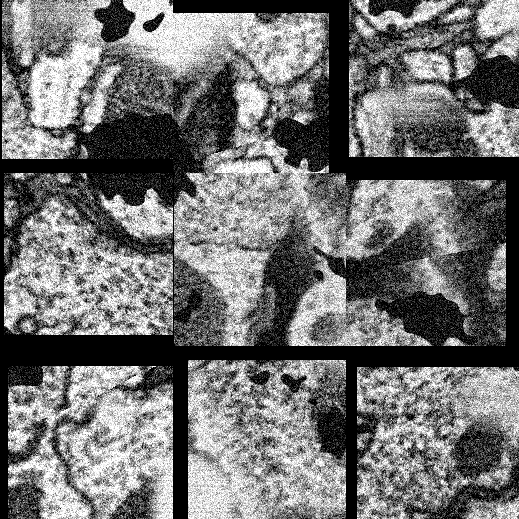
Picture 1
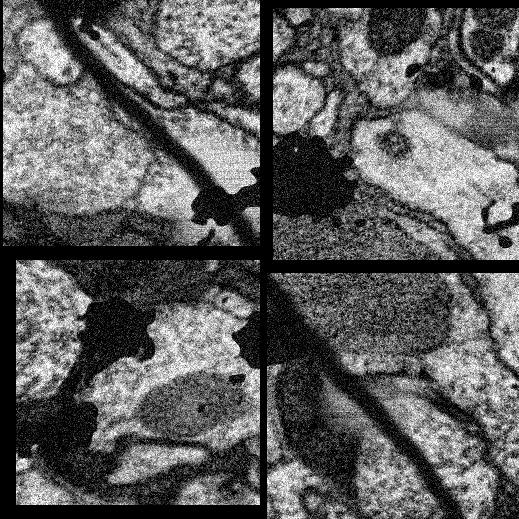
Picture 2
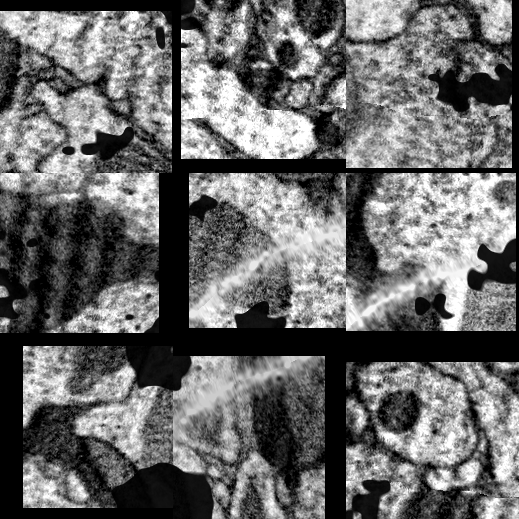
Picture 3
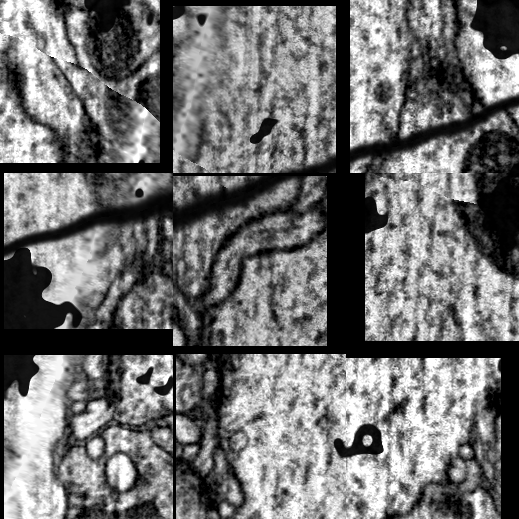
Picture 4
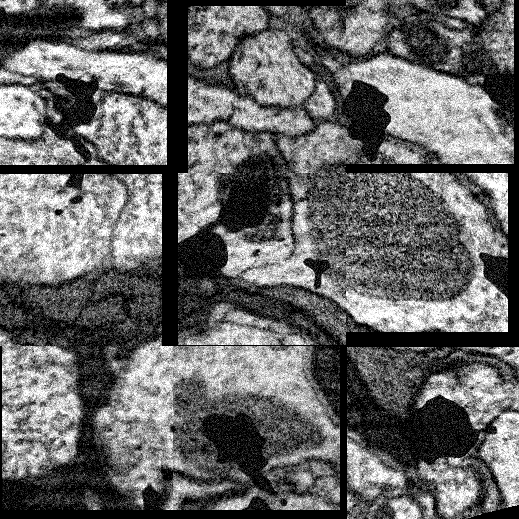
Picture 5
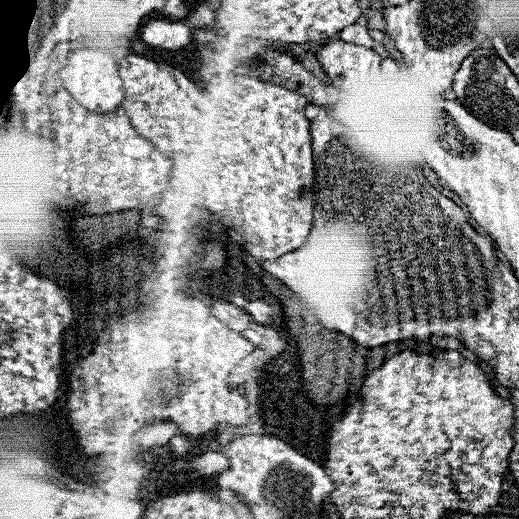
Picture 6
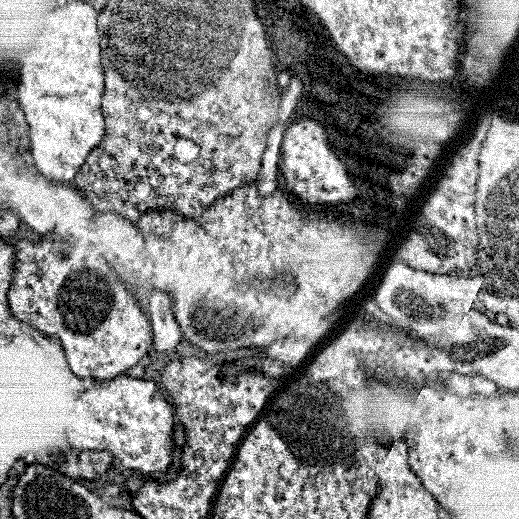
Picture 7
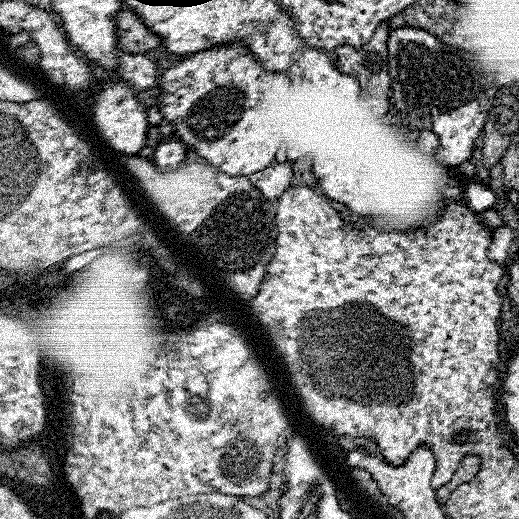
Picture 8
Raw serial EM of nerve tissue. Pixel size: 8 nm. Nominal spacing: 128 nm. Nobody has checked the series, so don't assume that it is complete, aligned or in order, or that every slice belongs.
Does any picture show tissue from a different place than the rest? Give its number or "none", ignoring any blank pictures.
4

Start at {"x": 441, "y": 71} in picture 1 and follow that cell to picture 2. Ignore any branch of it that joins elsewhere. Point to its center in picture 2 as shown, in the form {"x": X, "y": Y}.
{"x": 324, "y": 122}

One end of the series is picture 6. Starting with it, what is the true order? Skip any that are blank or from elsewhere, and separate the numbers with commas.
6, 2, 5, 3, 8, 7, 1

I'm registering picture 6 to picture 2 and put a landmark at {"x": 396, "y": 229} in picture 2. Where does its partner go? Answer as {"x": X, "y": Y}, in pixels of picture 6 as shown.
{"x": 433, "y": 197}

